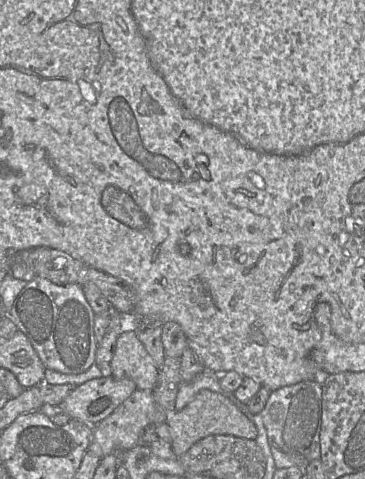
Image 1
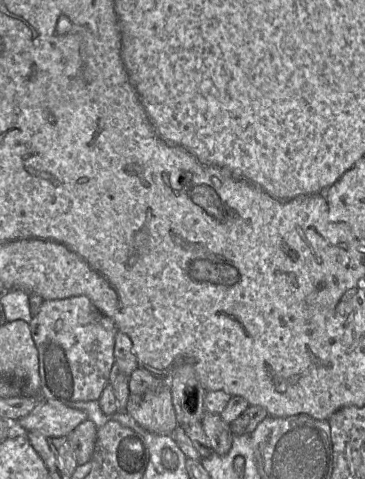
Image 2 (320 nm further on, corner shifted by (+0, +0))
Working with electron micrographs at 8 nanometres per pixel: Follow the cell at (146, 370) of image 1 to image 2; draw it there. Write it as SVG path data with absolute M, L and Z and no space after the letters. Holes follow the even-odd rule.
M169 385L146 391L143 394L130 394L126 412L145 430L158 435L172 435L177 426L176 413L172 403Z

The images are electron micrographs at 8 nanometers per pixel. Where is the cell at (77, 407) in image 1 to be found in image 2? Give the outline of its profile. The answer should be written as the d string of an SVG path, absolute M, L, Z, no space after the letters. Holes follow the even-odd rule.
M41 400L28 415L19 418L15 424L18 431L38 432L52 439L67 437L87 419L83 410L69 407L60 401Z

